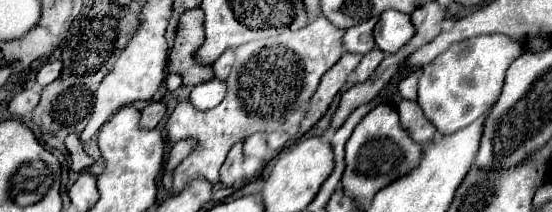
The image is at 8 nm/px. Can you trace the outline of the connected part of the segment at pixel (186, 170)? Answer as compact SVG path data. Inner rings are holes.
M319 16L297 32L285 32L239 46L237 62L227 78L225 100L207 112L195 110L189 100L179 102L167 120L165 128L171 142L179 142L183 138L199 140L195 152L177 166L173 176L173 192L179 194L189 182L197 178L217 186L221 182L219 168L239 138L245 138L247 134L259 132L263 128L279 128L281 120L285 122L287 114L295 110L295 100L297 108L309 102L319 86L321 76L341 58L343 34L345 30L333 26L325 16Z

